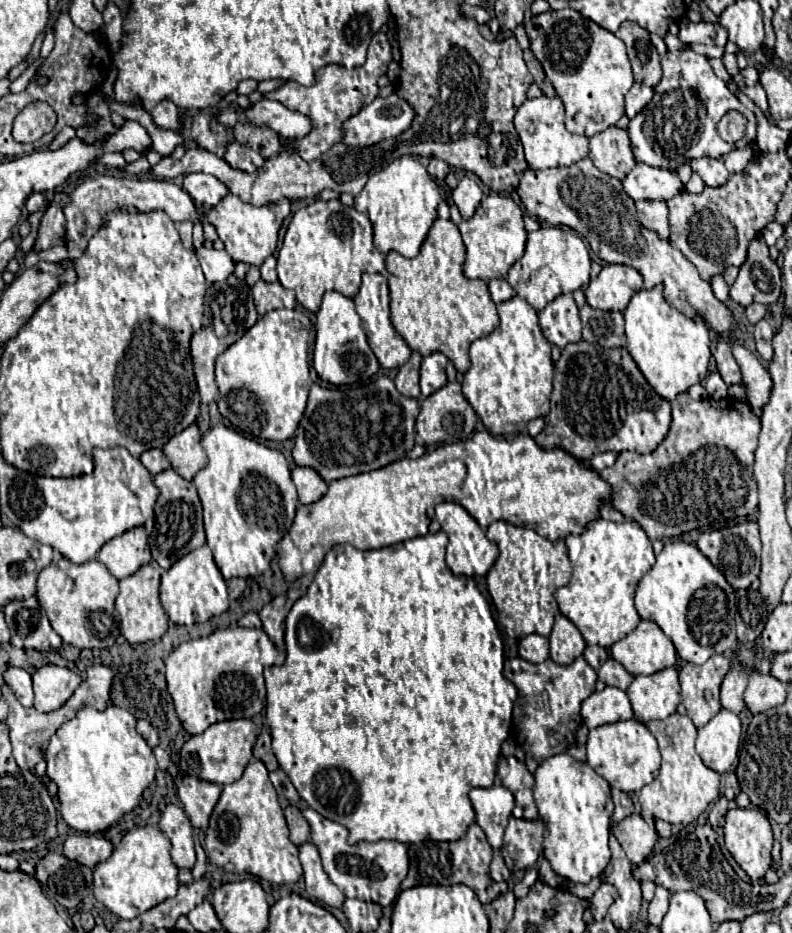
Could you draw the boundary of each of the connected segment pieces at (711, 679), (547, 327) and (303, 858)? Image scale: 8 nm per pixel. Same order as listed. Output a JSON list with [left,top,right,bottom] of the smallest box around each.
[[678,654,730,728],[538,294,582,348],[300,842,346,908]]

